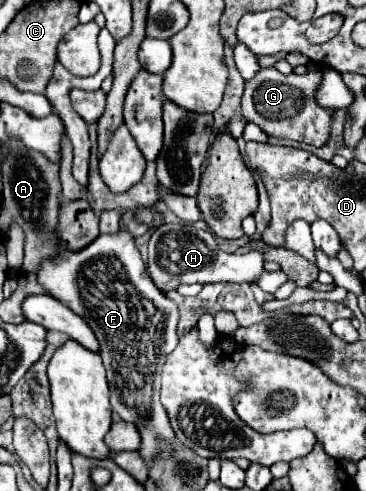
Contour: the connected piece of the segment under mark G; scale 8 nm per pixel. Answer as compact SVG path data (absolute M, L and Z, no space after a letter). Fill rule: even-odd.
M309 64L305 74L289 74L289 76L281 74L273 66L263 68L251 80L245 82L241 112L247 122L255 122L267 134L323 146L329 136L333 110L321 108L315 102L313 92L319 86L319 82L321 82L321 72L315 68L315 64Z

